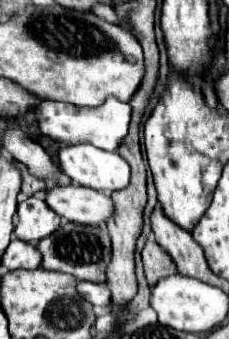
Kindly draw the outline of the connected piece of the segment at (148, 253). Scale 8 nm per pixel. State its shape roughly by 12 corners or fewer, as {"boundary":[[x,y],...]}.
{"boundary":[[152,237],[142,249],[150,287],[176,273],[172,257]]}

